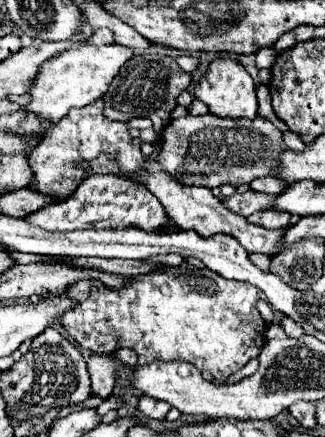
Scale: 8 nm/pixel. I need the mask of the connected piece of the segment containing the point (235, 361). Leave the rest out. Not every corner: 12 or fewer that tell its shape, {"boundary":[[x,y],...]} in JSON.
{"boundary":[[165,265],[73,285],[61,325],[223,383],[265,345],[257,289]]}

